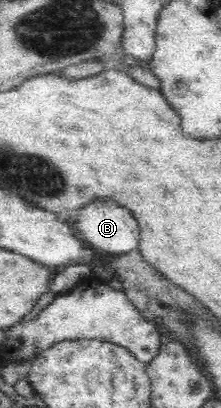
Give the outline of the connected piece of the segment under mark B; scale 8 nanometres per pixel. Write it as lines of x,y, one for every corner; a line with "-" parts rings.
110,199
94,200
81,207
77,223
84,241
99,251
116,256
137,250
139,247
140,229
136,219
132,217
132,212

